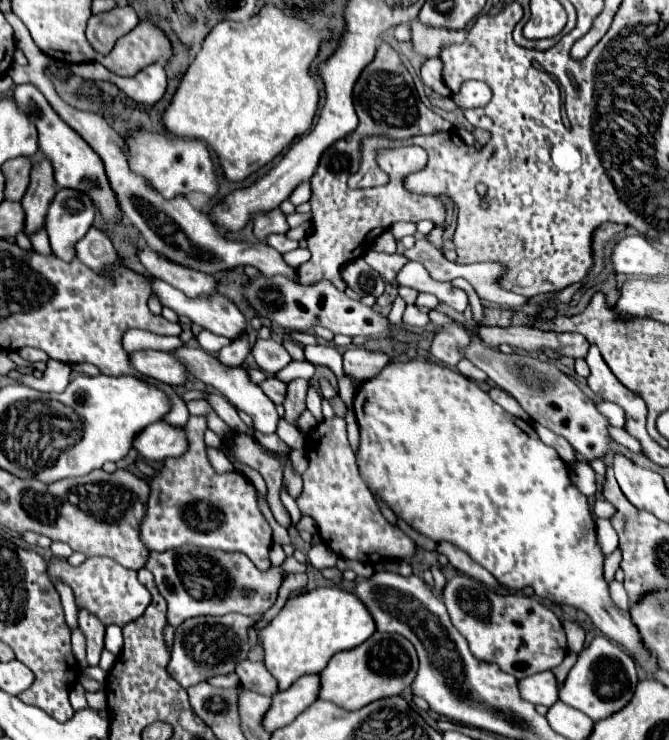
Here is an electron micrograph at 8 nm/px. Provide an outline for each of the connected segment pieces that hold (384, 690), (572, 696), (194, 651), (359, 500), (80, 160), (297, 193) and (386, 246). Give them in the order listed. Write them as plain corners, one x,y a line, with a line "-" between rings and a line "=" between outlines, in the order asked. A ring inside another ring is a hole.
376,631
362,645
348,651
340,651
328,661
326,669
320,673
322,677
320,699
332,701
342,709
356,711
376,699
400,695
406,687
412,685
416,673
418,673
418,657
414,645
398,633
=
600,635
600,637
594,637
590,645
578,653
578,661
570,669
560,689
560,701
586,713
592,721
600,721
614,715
616,711
620,711
630,703
636,683
638,683
636,665
632,657
622,647
618,647
616,643
-
598,687
602,687
602,699
598,695
=
228,613
222,617
192,617
184,625
176,627
174,651
168,663
168,675
178,681
180,687
188,689
216,675
234,673
236,665
248,659
250,643
248,629
256,623
256,617
246,617
240,613
=
342,417
324,419
306,437
308,469
304,471
304,489
296,499
300,513
314,519
322,541
344,559
362,563
378,563
384,559
414,557
416,545
398,527
390,525
374,497
368,493
356,469
356,457
346,437
346,421
=
32,83
18,85
14,91
14,99
16,99
18,107
28,115
28,119
38,129
38,143
40,143
44,157
48,157
52,161
56,185
60,189
76,189
76,191
82,191
84,195
88,195
104,221
108,221
108,223
122,221
122,211
118,207
116,193
112,191
108,177
104,173
104,165
102,165
100,157
94,153
94,149
74,129
68,129
68,125
64,125
64,121
60,121
58,113
54,113
54,109
46,101
46,97
=
306,181
306,183
300,183
292,193
290,193
290,201
294,203
294,205
300,205
300,203
306,203
308,199
310,199
310,195
312,195
312,191
310,191
312,187
310,187
310,183
=
390,231
382,233
380,237
376,237
372,249
374,251
382,251
382,253
396,253
396,239
394,239
394,235

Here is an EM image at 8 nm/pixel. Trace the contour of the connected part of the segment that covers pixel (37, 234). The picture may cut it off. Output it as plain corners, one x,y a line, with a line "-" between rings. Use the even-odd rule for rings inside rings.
44,229
34,231
32,235
28,235
28,239
30,239
32,247
34,247
38,253
42,253
42,255
52,255
50,245
48,245
48,235
46,235
46,231
44,231

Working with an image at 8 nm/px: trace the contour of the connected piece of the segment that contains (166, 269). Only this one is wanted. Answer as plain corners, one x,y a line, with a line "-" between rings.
140,247
138,251
140,263
158,279
170,283
172,287
180,289
186,297
200,297
216,293
216,279
208,277
206,273
192,273
190,269
180,269
180,265
168,265
162,257
156,257
152,249

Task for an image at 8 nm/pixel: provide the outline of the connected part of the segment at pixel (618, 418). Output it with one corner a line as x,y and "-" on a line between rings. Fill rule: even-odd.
602,401
598,403
600,405
600,411
604,411
604,415
612,421
614,427
626,427
626,413
624,409
620,409
616,403
608,403
608,401

